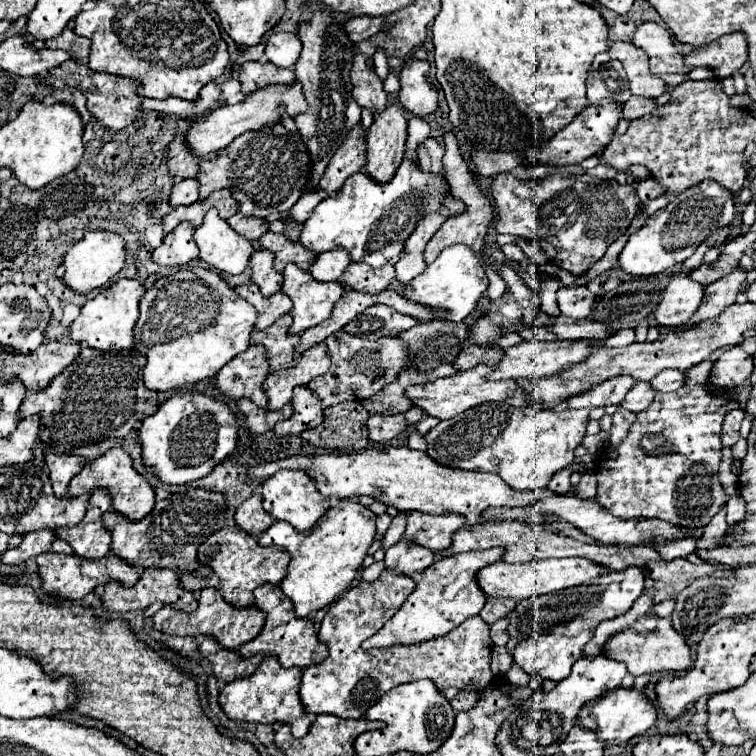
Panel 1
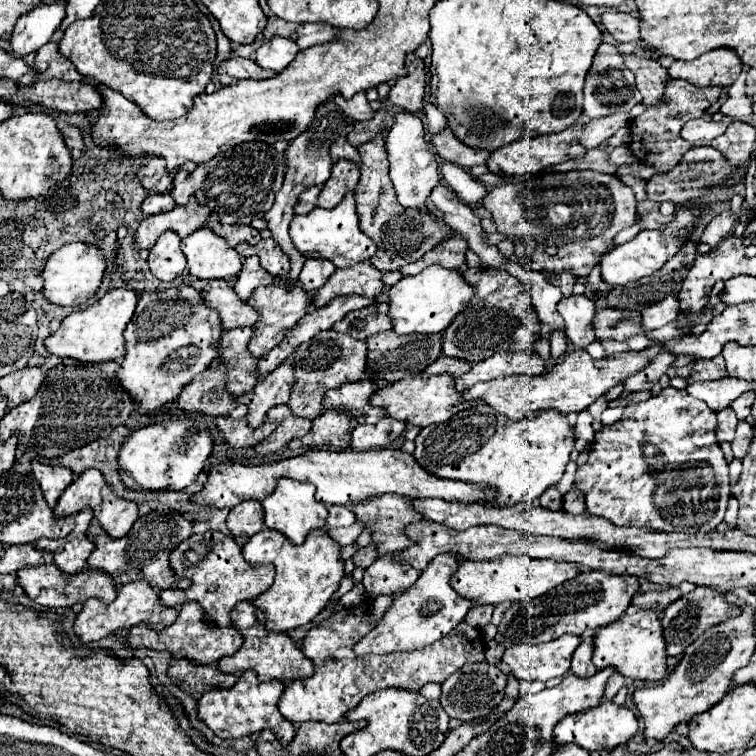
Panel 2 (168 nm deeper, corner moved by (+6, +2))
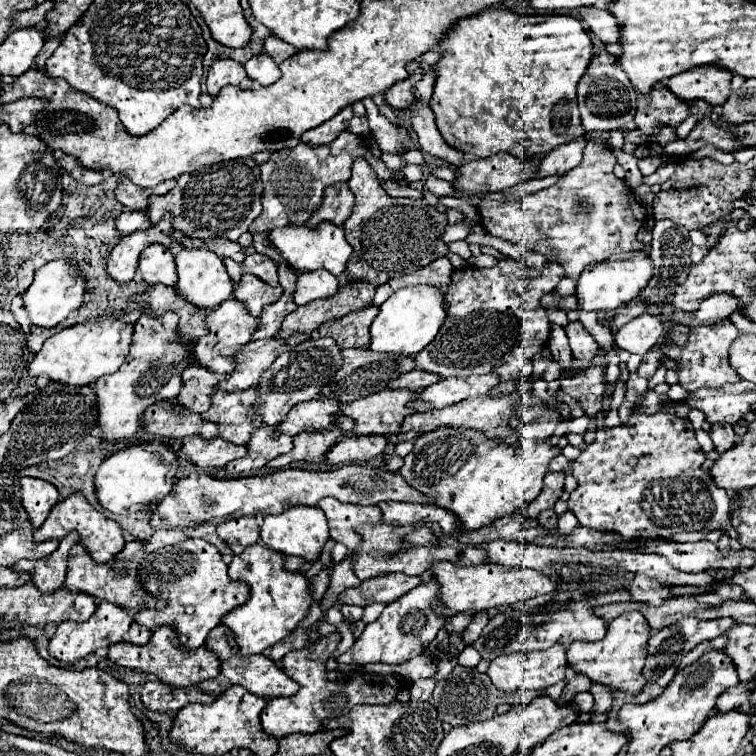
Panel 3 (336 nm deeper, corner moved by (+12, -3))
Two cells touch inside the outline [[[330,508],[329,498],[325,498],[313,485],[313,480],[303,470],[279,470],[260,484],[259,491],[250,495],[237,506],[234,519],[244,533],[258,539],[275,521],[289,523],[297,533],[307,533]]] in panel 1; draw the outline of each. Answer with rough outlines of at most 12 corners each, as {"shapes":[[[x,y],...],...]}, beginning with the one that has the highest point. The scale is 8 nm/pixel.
{"shapes":[[[303,470],[260,484],[274,521],[307,533],[330,508]],[[260,491],[237,506],[237,527],[258,539],[275,522]]]}

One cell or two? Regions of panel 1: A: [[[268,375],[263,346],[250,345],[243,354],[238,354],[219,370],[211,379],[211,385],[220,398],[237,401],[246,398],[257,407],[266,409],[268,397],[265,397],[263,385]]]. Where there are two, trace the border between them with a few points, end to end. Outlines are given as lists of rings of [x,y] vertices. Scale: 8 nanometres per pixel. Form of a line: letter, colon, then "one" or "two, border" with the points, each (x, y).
A: one

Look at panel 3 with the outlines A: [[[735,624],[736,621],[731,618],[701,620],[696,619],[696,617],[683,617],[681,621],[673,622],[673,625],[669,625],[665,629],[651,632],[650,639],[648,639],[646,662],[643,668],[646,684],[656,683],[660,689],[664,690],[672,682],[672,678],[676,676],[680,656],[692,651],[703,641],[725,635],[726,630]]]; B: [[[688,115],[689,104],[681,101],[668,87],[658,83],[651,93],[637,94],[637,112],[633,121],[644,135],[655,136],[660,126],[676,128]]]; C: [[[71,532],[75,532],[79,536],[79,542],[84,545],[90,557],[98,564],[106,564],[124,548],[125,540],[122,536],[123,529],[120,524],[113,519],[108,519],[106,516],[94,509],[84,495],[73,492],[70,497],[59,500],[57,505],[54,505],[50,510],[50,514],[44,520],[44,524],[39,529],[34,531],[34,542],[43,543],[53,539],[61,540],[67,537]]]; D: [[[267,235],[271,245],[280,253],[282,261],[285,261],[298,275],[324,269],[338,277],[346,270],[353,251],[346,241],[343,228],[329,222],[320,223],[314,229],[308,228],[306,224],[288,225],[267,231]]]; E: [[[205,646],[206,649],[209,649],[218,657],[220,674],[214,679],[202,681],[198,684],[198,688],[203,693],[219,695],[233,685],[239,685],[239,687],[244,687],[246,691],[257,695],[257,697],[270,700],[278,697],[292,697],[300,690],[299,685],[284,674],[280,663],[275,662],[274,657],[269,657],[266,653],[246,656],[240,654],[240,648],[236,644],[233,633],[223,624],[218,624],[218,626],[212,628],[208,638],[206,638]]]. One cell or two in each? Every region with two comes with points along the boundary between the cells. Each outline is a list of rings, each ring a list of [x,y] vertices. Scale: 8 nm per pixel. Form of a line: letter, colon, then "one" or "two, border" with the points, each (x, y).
A: one
B: one
C: one
D: one
E: one

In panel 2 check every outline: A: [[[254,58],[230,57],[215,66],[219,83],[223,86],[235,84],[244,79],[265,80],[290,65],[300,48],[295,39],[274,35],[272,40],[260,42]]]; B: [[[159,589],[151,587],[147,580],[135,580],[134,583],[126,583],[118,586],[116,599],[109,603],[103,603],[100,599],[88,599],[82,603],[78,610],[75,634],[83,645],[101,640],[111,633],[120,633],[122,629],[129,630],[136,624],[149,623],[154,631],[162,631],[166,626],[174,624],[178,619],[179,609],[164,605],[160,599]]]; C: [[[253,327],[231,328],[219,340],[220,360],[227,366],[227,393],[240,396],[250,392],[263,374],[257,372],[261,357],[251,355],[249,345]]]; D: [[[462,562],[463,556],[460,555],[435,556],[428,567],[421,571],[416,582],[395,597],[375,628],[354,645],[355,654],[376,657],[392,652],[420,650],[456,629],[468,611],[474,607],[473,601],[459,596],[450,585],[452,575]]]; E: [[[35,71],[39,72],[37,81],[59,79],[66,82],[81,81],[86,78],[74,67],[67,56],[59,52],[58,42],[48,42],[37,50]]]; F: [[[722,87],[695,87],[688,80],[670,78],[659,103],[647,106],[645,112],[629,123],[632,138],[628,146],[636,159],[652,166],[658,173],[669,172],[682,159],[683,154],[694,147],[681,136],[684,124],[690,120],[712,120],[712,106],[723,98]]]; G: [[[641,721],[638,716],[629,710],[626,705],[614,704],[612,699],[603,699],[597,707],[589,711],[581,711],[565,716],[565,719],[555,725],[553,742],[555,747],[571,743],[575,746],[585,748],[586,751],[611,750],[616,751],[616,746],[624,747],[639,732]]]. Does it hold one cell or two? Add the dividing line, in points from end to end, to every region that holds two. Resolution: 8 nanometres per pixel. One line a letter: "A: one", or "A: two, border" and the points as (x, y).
A: two, border (254, 58), (260, 66), (277, 72)
B: one
C: one
D: one
E: one
F: one
G: one

